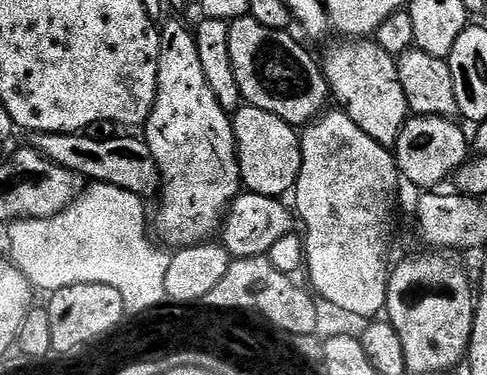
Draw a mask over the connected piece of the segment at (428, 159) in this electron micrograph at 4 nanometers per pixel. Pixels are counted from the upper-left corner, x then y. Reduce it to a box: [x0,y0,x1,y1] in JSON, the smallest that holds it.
[394,115,470,189]

